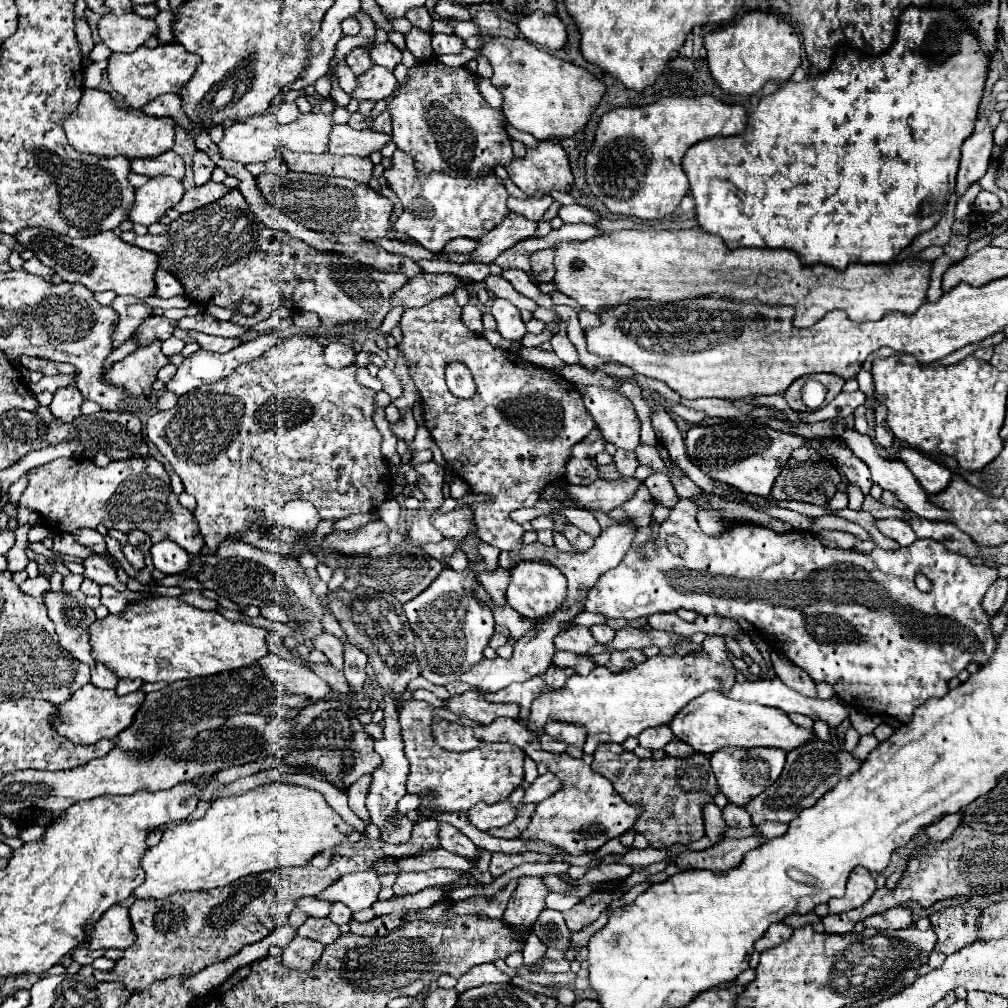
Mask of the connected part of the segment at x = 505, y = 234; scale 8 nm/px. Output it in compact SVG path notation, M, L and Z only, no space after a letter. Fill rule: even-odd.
M508 213L500 225L496 225L478 241L478 247L470 253L470 257L474 257L478 263L492 263L502 251L510 249L518 241L534 237L536 227L538 223L528 221L518 213Z

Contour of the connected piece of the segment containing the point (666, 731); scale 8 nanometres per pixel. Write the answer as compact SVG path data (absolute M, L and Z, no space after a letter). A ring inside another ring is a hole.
M660 725L660 727L646 729L644 733L638 735L638 739L640 739L642 747L648 747L648 749L656 751L656 749L664 749L664 745L668 745L674 739L674 733L668 725Z

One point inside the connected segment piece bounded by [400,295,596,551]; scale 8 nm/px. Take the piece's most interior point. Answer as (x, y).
(510, 440)

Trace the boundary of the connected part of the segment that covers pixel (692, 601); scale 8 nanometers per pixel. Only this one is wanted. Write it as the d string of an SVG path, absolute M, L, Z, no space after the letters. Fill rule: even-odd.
M680 499L678 505L670 511L670 517L660 525L658 549L654 549L652 541L646 543L646 557L642 557L634 549L630 549L626 553L626 557L620 561L620 565L616 569L610 569L608 573L604 573L604 577L600 577L600 583L596 583L592 593L588 593L586 611L602 613L612 619L638 619L638 617L648 617L652 613L668 613L668 611L678 611L678 609L690 609L700 615L722 615L728 619L744 617L748 623L752 623L758 629L760 637L766 639L774 651L782 651L794 665L802 667L812 677L814 683L826 681L834 687L836 695L844 703L852 705L854 709L872 709L872 713L886 713L886 715L898 719L900 723L908 723L912 719L912 711L916 707L920 707L922 703L926 703L930 697L944 697L946 689L948 689L948 681L952 677L956 677L960 671L964 671L968 667L968 663L972 663L976 659L978 659L978 665L984 665L996 649L996 637L990 631L990 617L984 617L984 611L980 609L980 601L982 601L984 593L998 579L996 567L972 565L968 557L964 557L960 553L948 553L948 549L944 549L944 545L938 545L938 541L924 541L924 539L918 539L918 541L914 541L914 545L902 547L898 551L884 551L884 549L876 547L872 553L858 553L854 549L850 549L850 551L848 549L830 549L830 547L822 545L810 533L790 531L790 533L780 535L780 533L774 533L772 529L760 527L760 525L736 525L736 527L720 533L718 537L710 537L710 535L704 535L702 529L698 527L696 511L698 511L698 507L692 505L692 499ZM668 537L682 539L686 543L686 551L682 555L670 553L670 549L666 545ZM916 573L922 573L932 581L932 591L924 593L914 587Z

